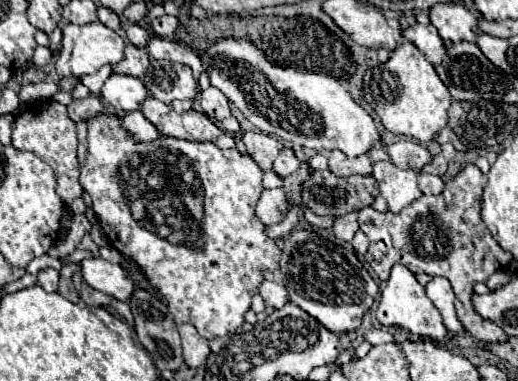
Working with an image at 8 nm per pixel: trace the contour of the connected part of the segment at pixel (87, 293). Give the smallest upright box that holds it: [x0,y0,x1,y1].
[73,268,111,308]

